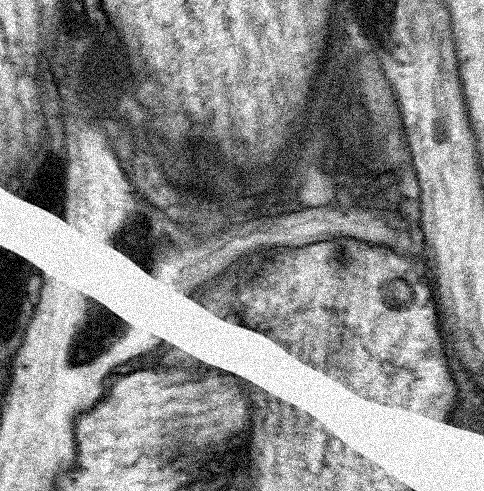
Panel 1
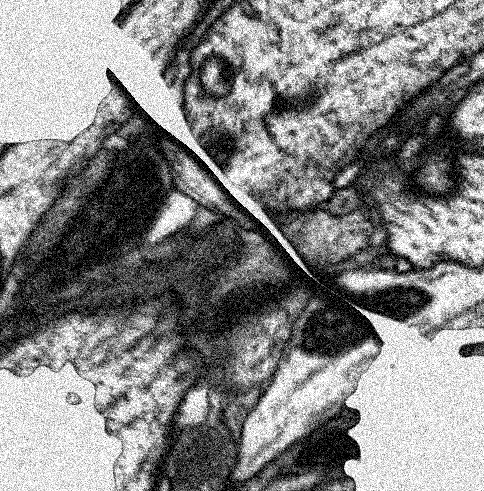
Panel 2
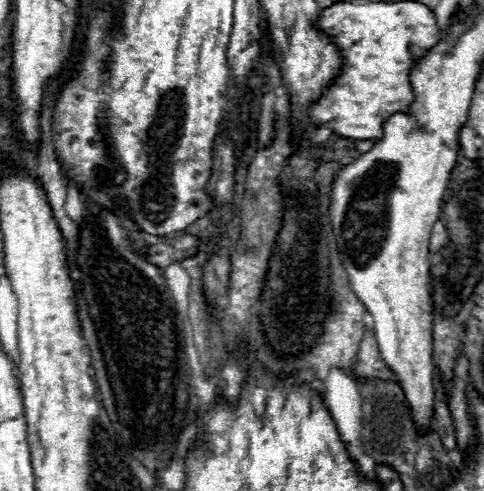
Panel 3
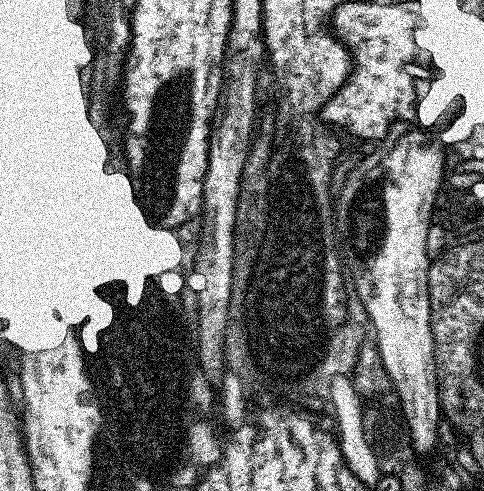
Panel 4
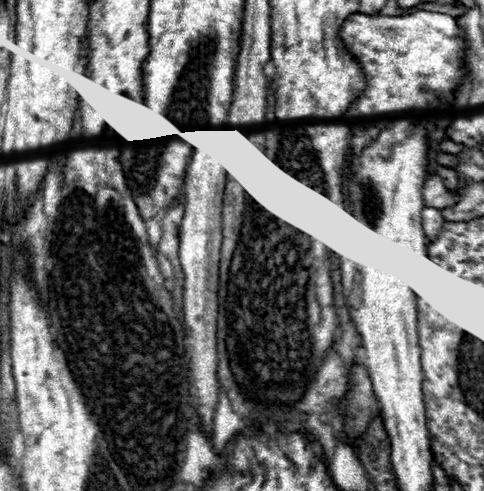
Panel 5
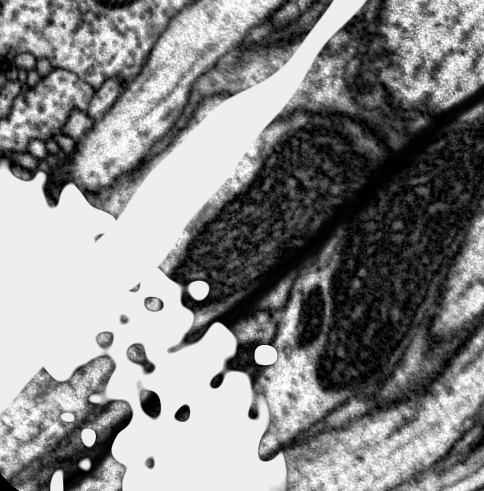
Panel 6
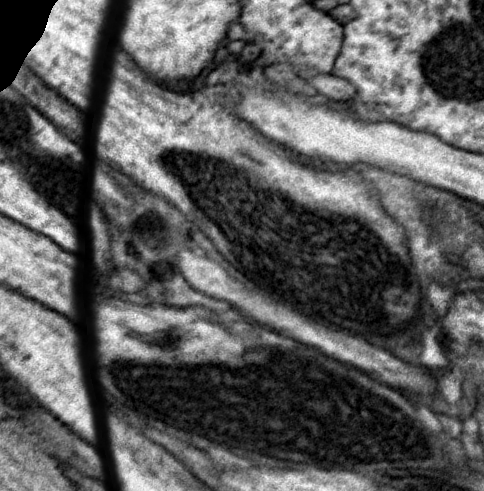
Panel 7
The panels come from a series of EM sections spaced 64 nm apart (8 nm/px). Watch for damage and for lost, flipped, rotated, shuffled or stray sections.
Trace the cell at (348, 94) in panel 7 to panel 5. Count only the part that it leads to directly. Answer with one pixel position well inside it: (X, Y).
(433, 222)

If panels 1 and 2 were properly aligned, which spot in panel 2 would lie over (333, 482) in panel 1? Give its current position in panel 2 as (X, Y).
(367, 31)

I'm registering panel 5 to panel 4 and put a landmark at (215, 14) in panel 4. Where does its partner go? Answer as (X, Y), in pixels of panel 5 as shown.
(224, 14)

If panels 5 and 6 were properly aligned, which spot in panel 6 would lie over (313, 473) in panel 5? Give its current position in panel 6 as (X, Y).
(369, 63)

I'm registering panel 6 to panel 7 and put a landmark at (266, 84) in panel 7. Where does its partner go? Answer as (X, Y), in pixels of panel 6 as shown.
(89, 149)

